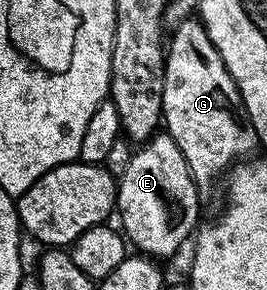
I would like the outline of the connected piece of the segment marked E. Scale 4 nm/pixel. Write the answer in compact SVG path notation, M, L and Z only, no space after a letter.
M156 133L137 148L138 151L126 163L126 168L116 179L116 215L122 218L120 224L129 246L135 252L141 253L155 261L163 261L169 255L174 255L195 234L199 226L198 195L200 188L188 169L188 161L184 161L184 153L180 153L180 145L172 141L165 133Z

